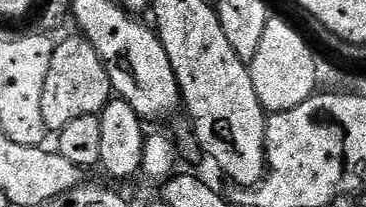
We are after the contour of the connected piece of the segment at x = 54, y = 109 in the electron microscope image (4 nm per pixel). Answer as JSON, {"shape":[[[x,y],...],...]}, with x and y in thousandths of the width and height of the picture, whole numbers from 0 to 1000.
{"shape":[[[202,169],[180,198],[158,193],[145,227],[139,324],[128,324],[128,382],[117,382],[117,594],[126,628],[161,633],[227,556],[265,556],[303,478],[287,411],[298,367],[287,309],[270,285],[260,227],[235,179]]]}

